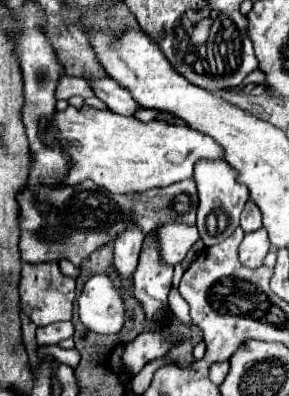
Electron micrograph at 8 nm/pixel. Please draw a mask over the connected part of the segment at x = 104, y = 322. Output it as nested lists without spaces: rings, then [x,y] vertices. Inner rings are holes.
[[[92,275],[86,281],[78,299],[78,313],[82,323],[94,333],[120,333],[126,319],[124,299],[108,275]]]

